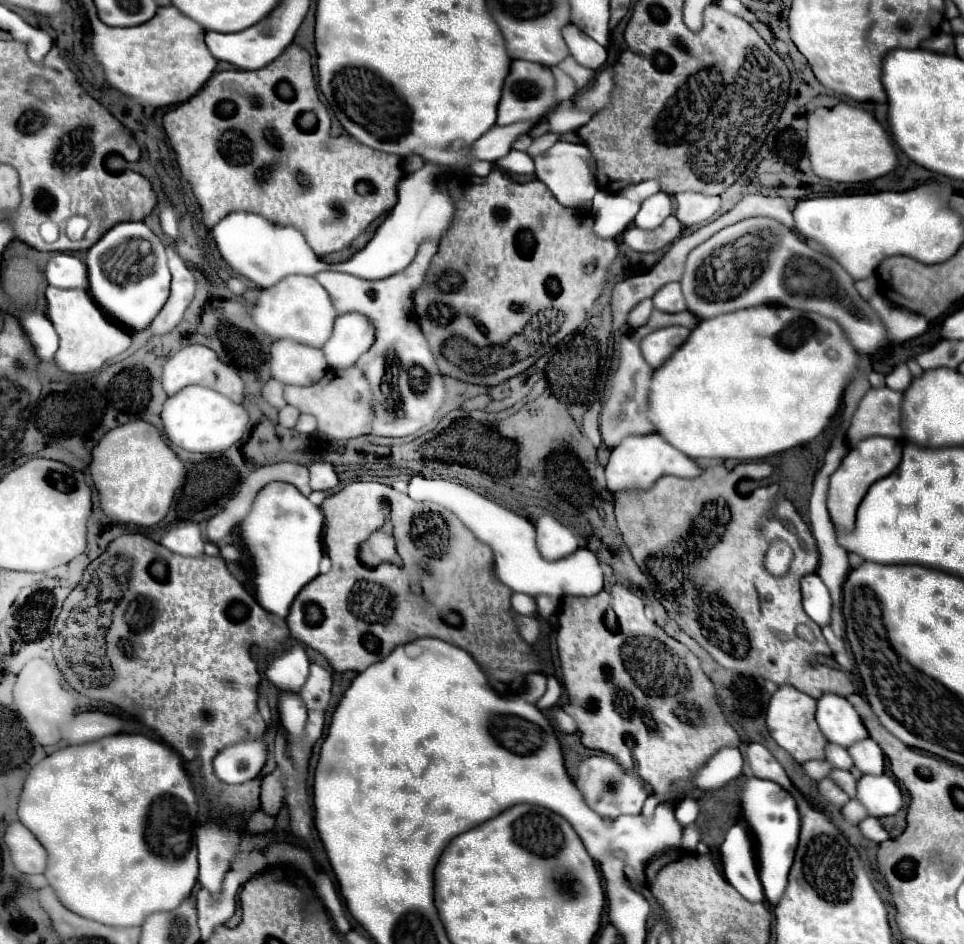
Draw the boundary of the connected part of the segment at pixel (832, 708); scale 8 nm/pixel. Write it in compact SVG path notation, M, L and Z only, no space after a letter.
M823 694L817 700L817 724L827 734L829 742L845 748L869 736L855 708L847 698L837 694Z

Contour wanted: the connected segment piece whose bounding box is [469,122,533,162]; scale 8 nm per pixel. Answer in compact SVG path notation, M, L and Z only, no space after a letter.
M519 122L519 124L513 124L513 126L495 126L487 134L483 134L477 142L473 142L473 146L469 150L469 158L489 160L489 162L503 158L511 150L511 144L521 134L527 134L527 130L531 126L533 124L529 124L529 122Z

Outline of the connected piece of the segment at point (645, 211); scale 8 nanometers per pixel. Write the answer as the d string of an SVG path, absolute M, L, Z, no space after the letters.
M657 192L641 204L641 210L635 216L639 228L657 228L671 214L671 198L665 192Z

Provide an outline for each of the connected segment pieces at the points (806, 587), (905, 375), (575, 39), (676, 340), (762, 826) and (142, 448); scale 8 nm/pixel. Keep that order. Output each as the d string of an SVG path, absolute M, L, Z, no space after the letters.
M811 574L801 580L801 594L807 616L819 626L827 626L831 622L831 598L823 592L815 594L815 580Z
M899 364L889 376L887 376L887 386L895 391L905 391L912 380L911 372L905 364Z
M569 24L565 26L563 30L563 38L569 46L569 52L571 56L581 64L581 66L587 66L591 70L599 70L605 60L607 60L607 50L597 44L593 38L589 38L583 30L579 30L577 26Z
M667 326L667 328L655 330L653 334L643 338L641 352L645 354L645 360L649 362L649 366L659 368L687 340L689 334L691 334L689 328L683 328L683 326Z
M747 778L745 786L755 788L755 790L743 790L749 794L741 792L741 808L743 816L753 830L757 844L759 844L759 862L761 862L761 884L763 886L785 886L787 884L787 874L793 864L793 856L797 850L799 842L799 810L795 798L783 790L781 786L769 782L769 780L759 780L759 778Z
M145 420L127 422L109 430L93 448L89 472L99 490L101 510L119 524L145 528L155 526L167 516L175 490L185 480L183 462L167 446L161 432Z

